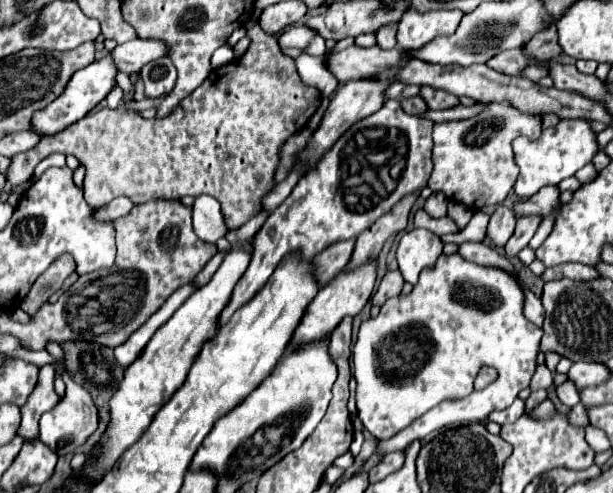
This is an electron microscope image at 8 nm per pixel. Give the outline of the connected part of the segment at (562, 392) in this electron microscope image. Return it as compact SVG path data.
M566 381L566 383L562 383L562 385L558 385L556 387L556 395L558 395L558 399L568 407L568 409L572 409L580 399L578 399L578 389L576 389L576 385L572 383L572 381Z

